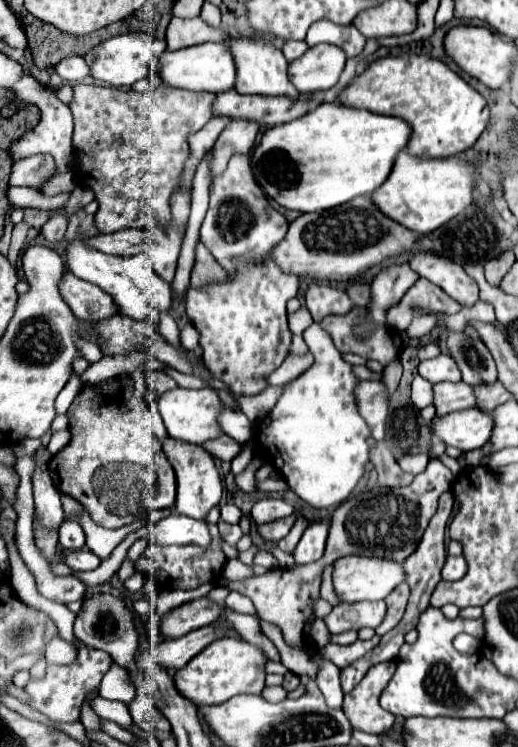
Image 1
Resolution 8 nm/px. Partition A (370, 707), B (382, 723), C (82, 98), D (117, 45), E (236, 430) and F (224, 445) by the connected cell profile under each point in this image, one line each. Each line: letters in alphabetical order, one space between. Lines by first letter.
A B
C
D
E
F

